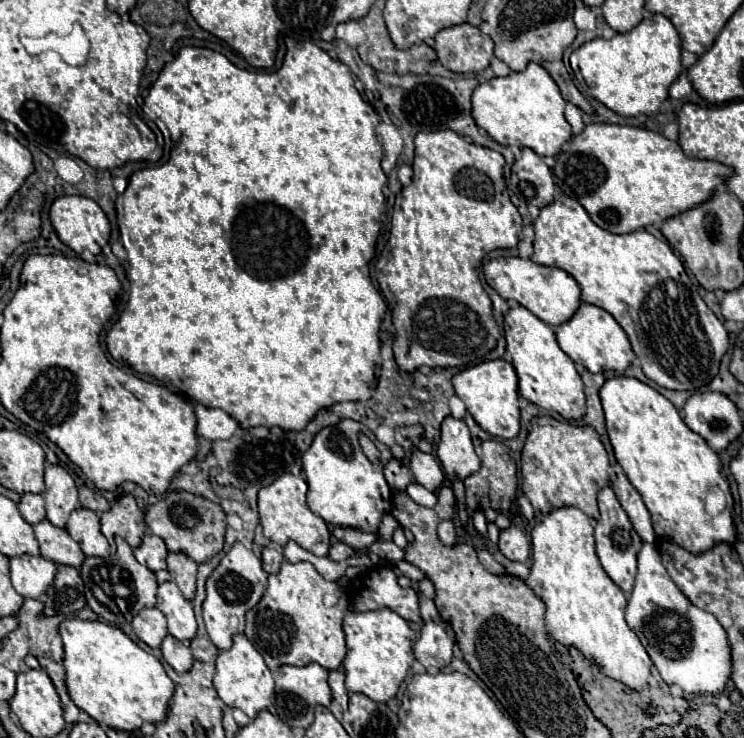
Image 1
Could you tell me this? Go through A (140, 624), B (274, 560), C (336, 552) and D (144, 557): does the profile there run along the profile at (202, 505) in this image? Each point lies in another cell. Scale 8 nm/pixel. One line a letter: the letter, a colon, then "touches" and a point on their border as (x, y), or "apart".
A: apart
B: apart
C: apart
D: touches (160, 538)

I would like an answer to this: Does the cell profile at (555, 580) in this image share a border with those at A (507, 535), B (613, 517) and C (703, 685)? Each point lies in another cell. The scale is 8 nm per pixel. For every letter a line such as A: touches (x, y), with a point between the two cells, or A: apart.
A: touches (531, 546)
B: touches (602, 565)
C: touches (636, 633)

